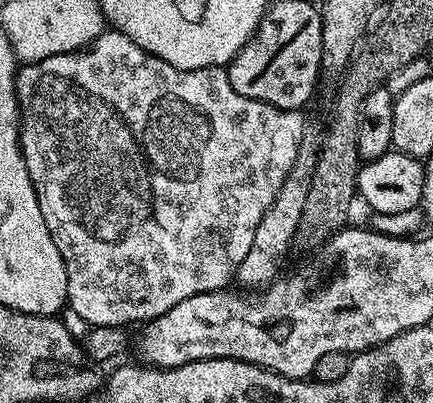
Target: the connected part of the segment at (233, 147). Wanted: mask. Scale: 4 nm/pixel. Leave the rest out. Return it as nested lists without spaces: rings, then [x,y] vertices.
[[[112,28],[106,29],[83,50],[76,51],[72,54],[60,54],[59,56],[47,56],[47,60],[39,60],[22,65],[17,72],[17,106],[21,109],[21,151],[23,160],[27,164],[27,176],[31,176],[31,184],[35,188],[35,196],[39,200],[39,212],[43,212],[43,221],[47,223],[47,232],[51,232],[51,240],[55,240],[55,248],[59,248],[59,256],[63,256],[63,264],[67,268],[67,306],[73,309],[83,321],[90,327],[96,326],[120,326],[132,327],[132,322],[144,324],[153,318],[163,316],[179,300],[187,300],[187,296],[195,296],[203,292],[212,290],[224,290],[234,281],[239,264],[243,264],[243,256],[251,248],[251,240],[255,240],[255,228],[259,228],[259,220],[263,220],[263,214],[275,200],[287,172],[291,172],[291,164],[295,164],[295,156],[303,136],[307,132],[305,126],[304,113],[301,110],[280,110],[271,104],[263,104],[259,100],[251,100],[247,96],[239,96],[235,88],[231,88],[228,69],[220,66],[211,68],[199,68],[198,70],[180,70],[155,56],[151,56],[139,44],[135,44],[127,36],[123,36],[118,30]]]

